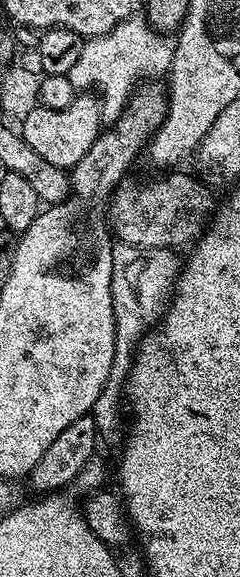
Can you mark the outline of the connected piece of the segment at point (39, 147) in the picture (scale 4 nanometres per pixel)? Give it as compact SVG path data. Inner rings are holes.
M79 93L63 110L53 110L39 104L28 118L20 123L20 135L37 155L44 157L48 163L69 171L92 148L104 129L102 120L102 103L93 93Z

